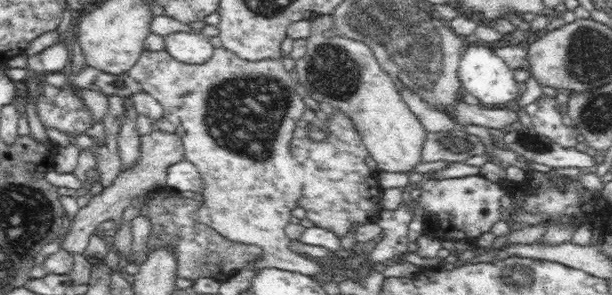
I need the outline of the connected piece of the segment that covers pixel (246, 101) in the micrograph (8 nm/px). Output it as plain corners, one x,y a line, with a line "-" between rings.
222,47
215,48
213,56
206,63
191,65
176,61
164,50
159,52
144,50
139,57
138,63
135,64
132,69
129,69
126,75
135,79
135,81
141,85
143,91
147,92
163,106
164,116
170,123
174,124
176,132
180,135
183,145
185,146
184,159
190,161
202,176
203,190
201,194
204,197
204,201
198,209
198,219
231,241
257,246
262,249
260,257
251,262
251,269
254,269
253,278
257,275
257,272
262,272
266,268
291,271
311,277
317,275
317,273
323,273
324,265
319,265
319,263
306,259
291,250
289,247
291,239
284,232
284,227
288,225
289,219
291,219
291,209
295,209
295,207
298,206
301,197
302,177
291,152
292,135
295,133
296,127
301,123
303,111
307,111
306,105
303,105
301,95
299,95
297,89
295,89
295,83
293,83
294,74
287,73
279,61
271,61
271,59
269,59
254,63
253,61
240,59
239,56
234,55
231,51
227,51

